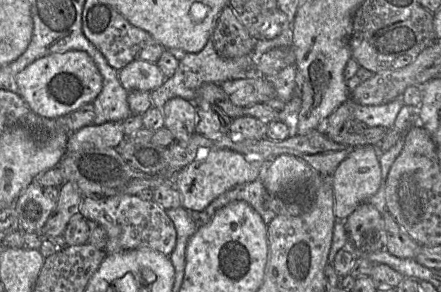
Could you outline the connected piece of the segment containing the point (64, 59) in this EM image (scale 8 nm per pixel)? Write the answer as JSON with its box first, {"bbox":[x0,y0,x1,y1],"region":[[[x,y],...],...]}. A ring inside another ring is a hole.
{"bbox":[17,50,102,119],"region":[[[71,50],[44,56],[17,75],[19,95],[37,115],[49,119],[65,116],[92,103],[102,90],[102,75],[90,55]]]}

